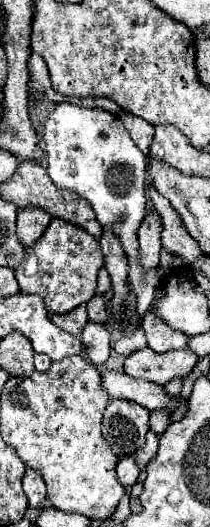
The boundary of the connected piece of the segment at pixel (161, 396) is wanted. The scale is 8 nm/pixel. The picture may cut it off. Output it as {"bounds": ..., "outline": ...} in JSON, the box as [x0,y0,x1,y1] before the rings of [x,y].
{"bounds":[101,372,181,410],"outline":[[[105,372],[101,376],[101,386],[107,390],[109,400],[129,400],[135,404],[143,404],[147,410],[161,410],[161,408],[169,408],[169,410],[177,410],[181,404],[181,398],[177,396],[175,400],[165,392],[165,388],[147,382],[147,380],[139,380],[139,378],[131,378],[123,372]]]}

